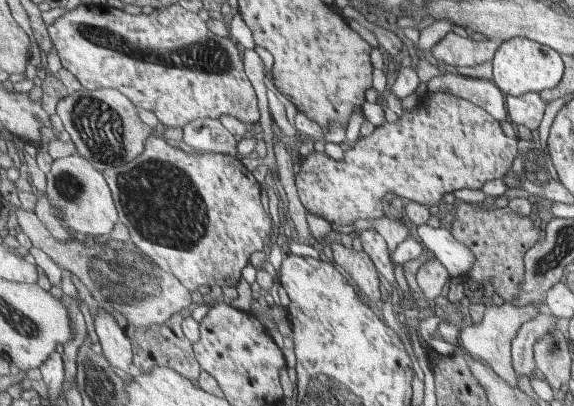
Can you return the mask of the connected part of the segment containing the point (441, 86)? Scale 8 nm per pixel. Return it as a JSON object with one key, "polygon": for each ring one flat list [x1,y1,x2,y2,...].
{"polygon":[[449,72,435,76,429,83,431,92,447,92,447,90,487,108,489,113,497,117,499,121,509,119,508,96,493,79,479,79]]}

